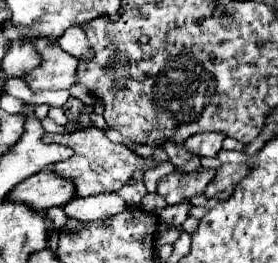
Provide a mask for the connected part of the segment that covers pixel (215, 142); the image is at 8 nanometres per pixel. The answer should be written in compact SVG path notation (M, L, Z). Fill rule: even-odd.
M197 133L185 141L185 149L201 157L217 157L225 137L225 133Z

